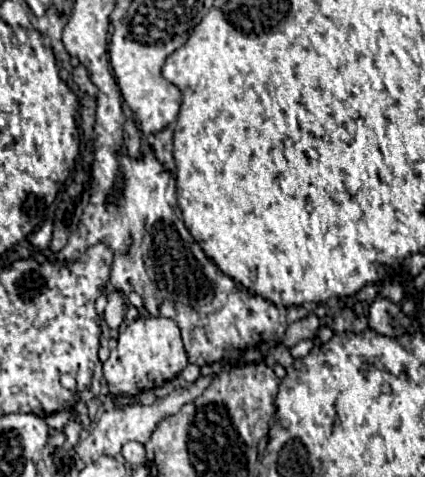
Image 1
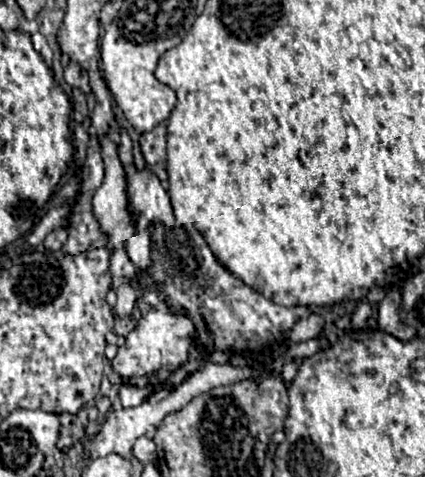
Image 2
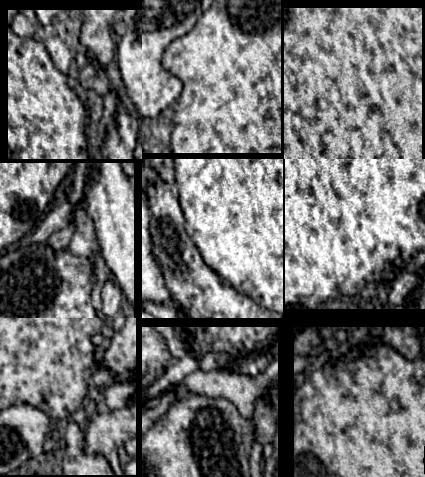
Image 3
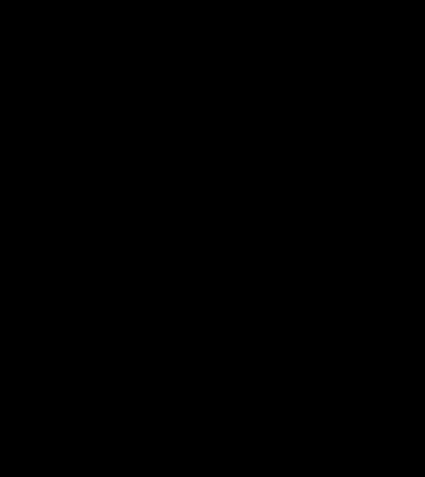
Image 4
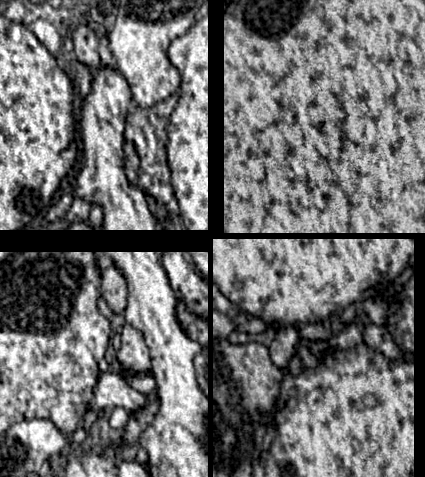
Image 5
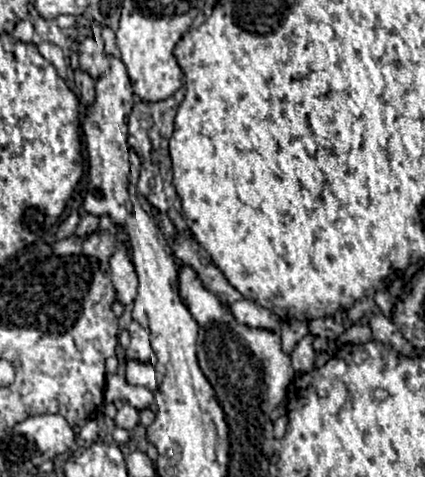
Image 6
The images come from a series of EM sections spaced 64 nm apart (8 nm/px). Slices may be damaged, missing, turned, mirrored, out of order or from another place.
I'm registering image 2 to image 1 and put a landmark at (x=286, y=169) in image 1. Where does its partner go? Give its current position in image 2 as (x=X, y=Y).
(x=278, y=172)

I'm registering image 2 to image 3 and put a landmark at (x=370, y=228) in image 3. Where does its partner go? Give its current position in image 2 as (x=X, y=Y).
(x=377, y=235)

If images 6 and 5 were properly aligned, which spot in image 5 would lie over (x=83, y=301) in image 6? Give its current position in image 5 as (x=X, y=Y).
(x=76, y=304)

